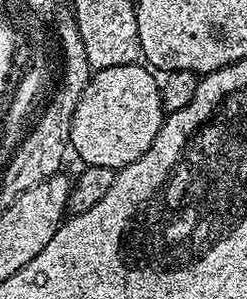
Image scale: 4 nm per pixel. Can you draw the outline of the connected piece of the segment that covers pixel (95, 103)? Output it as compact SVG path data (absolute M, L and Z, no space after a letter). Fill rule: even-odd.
M135 62L115 65L102 71L94 70L90 74L87 89L83 89L83 97L79 97L79 105L75 109L69 138L72 154L77 154L82 159L82 164L120 169L131 161L143 157L143 153L151 149L151 141L155 141L167 114L165 105L161 102L158 76L155 77L152 73L154 74L148 66Z

